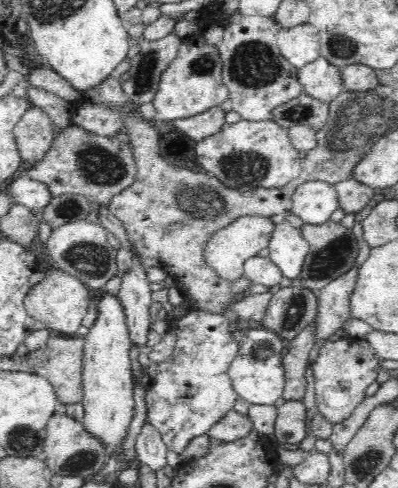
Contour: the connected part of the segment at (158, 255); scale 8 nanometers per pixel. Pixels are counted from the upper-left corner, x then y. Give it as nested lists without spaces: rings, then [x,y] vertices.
[[[106,78],[100,85],[88,87],[81,93],[82,98],[87,98],[90,101],[104,101],[110,107],[122,109],[122,113],[126,115],[126,125],[128,125],[126,133],[130,138],[130,147],[132,148],[137,168],[136,180],[134,180],[132,186],[129,186],[122,193],[115,194],[111,198],[111,201],[107,204],[109,212],[124,227],[124,231],[130,237],[131,244],[139,256],[142,259],[152,258],[158,260],[169,275],[169,283],[176,285],[184,296],[188,296],[194,300],[193,307],[216,313],[224,313],[223,306],[226,303],[243,299],[245,297],[244,292],[248,291],[252,284],[246,278],[234,283],[218,279],[218,275],[202,259],[204,244],[210,240],[212,232],[224,228],[226,224],[234,222],[236,218],[240,218],[241,216],[258,215],[270,217],[289,212],[291,210],[292,193],[300,180],[294,179],[288,181],[281,187],[271,189],[258,187],[240,192],[239,190],[232,190],[231,188],[226,188],[223,184],[219,184],[219,181],[214,176],[206,176],[206,174],[201,172],[194,173],[190,169],[183,169],[169,164],[167,160],[163,160],[164,154],[161,148],[158,148],[158,132],[156,132],[154,126],[148,124],[148,120],[144,119],[144,117],[139,118],[140,111],[138,114],[135,114],[135,112],[131,112],[129,108],[123,106],[128,98],[121,91],[120,83],[120,79]]]

